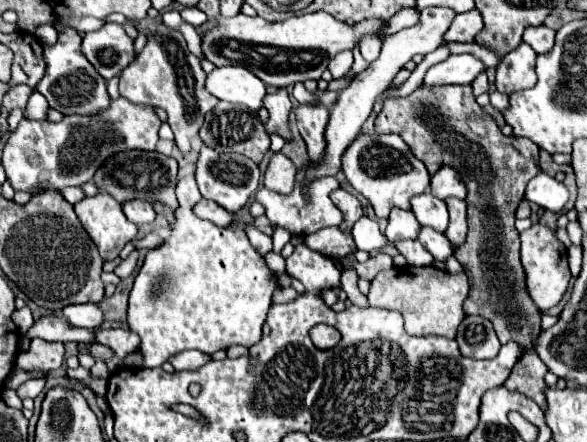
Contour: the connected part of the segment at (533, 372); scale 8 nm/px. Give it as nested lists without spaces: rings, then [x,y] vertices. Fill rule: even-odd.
[[[526,352],[520,362],[514,366],[512,376],[506,380],[506,388],[512,392],[520,392],[528,398],[532,398],[542,410],[546,410],[546,376],[548,368],[544,366],[544,362],[534,354],[534,352]]]

